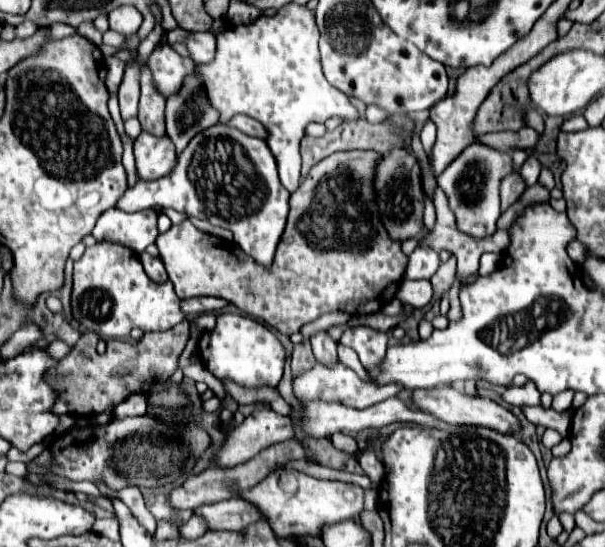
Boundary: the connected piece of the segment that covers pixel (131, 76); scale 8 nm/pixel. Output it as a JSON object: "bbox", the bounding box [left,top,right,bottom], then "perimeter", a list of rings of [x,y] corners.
{"bbox":[118,62,140,120],"perimeter":[[[130,62],[124,72],[124,80],[118,88],[118,98],[120,98],[120,114],[122,120],[130,120],[138,116],[138,98],[140,98],[140,72],[138,64]]]}

